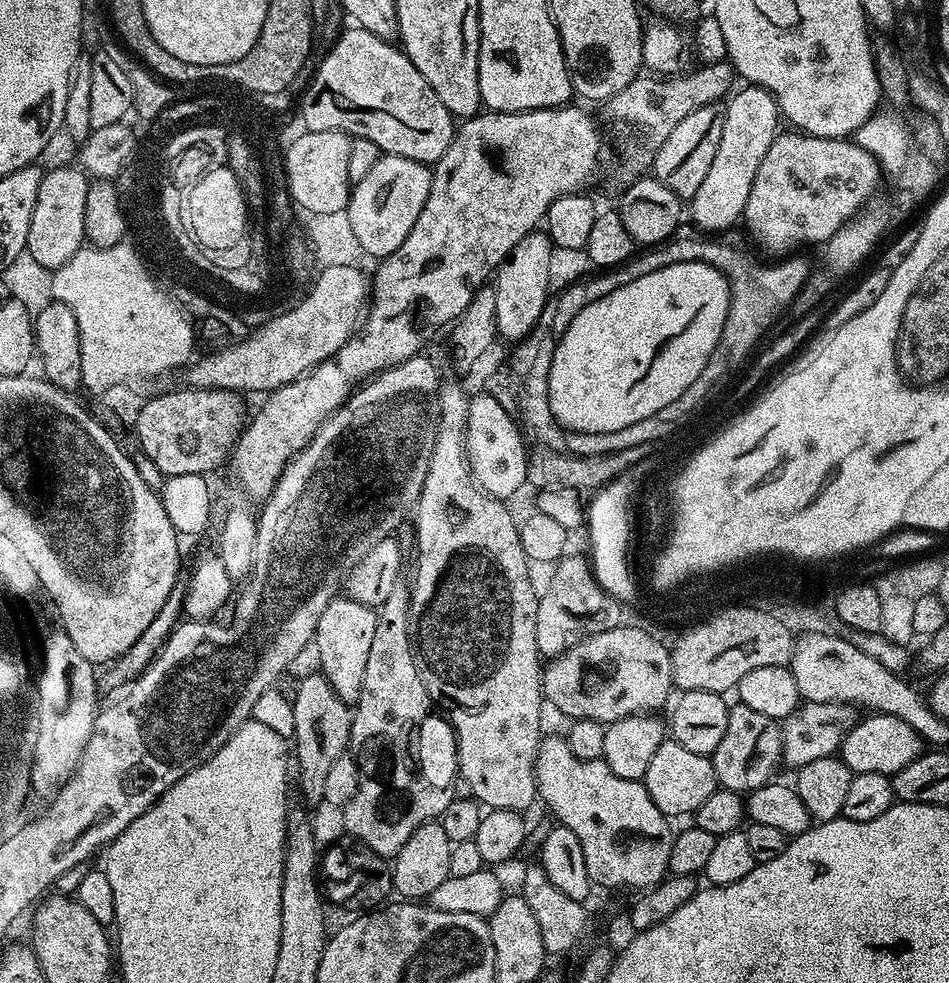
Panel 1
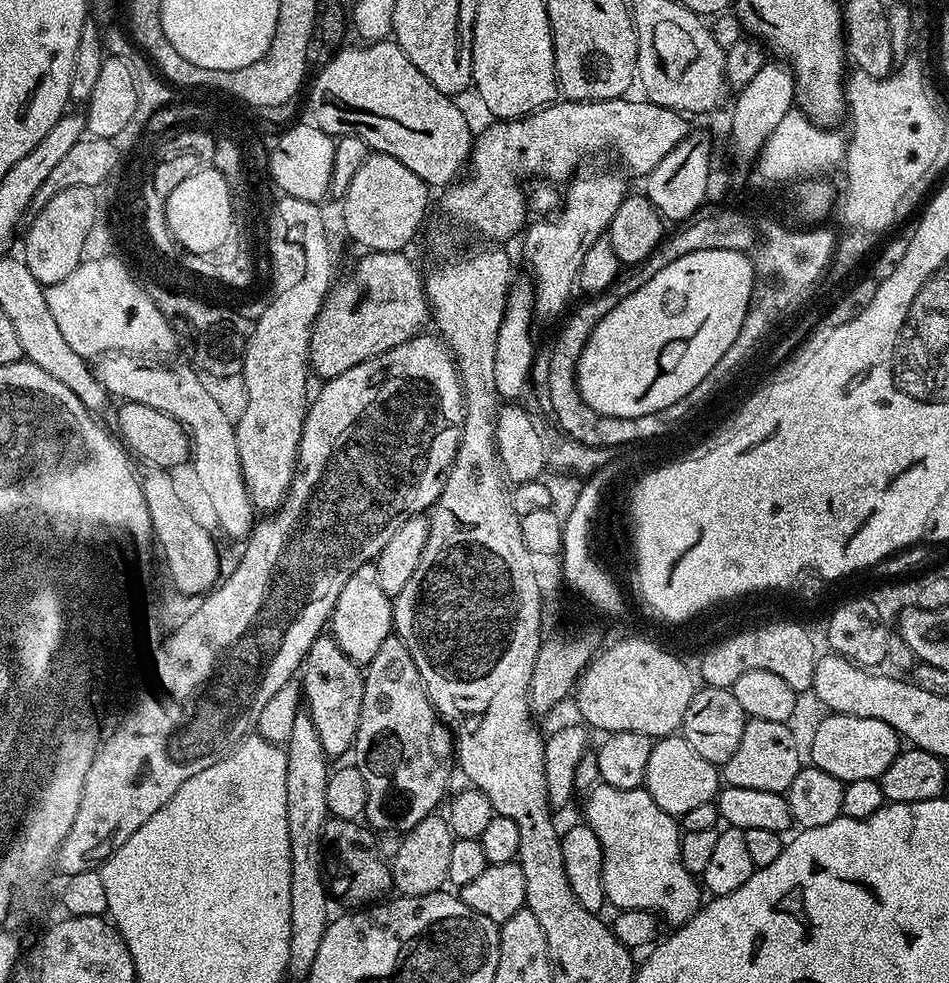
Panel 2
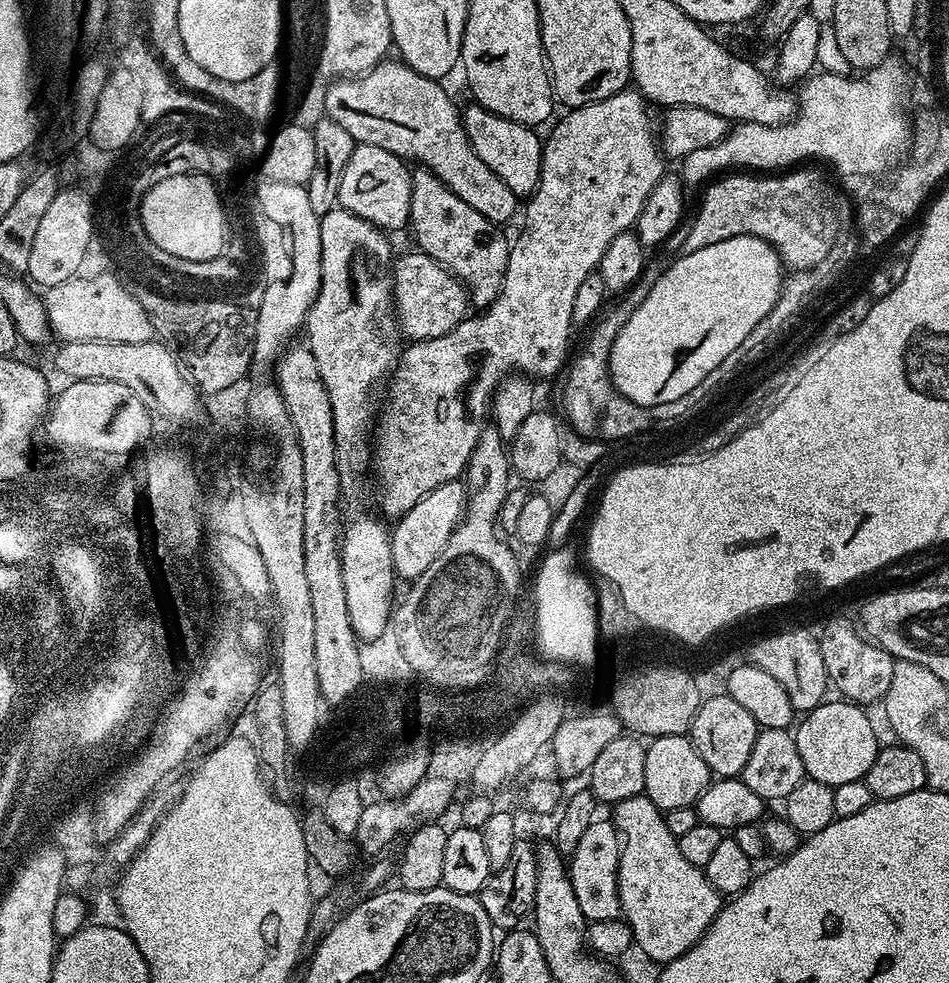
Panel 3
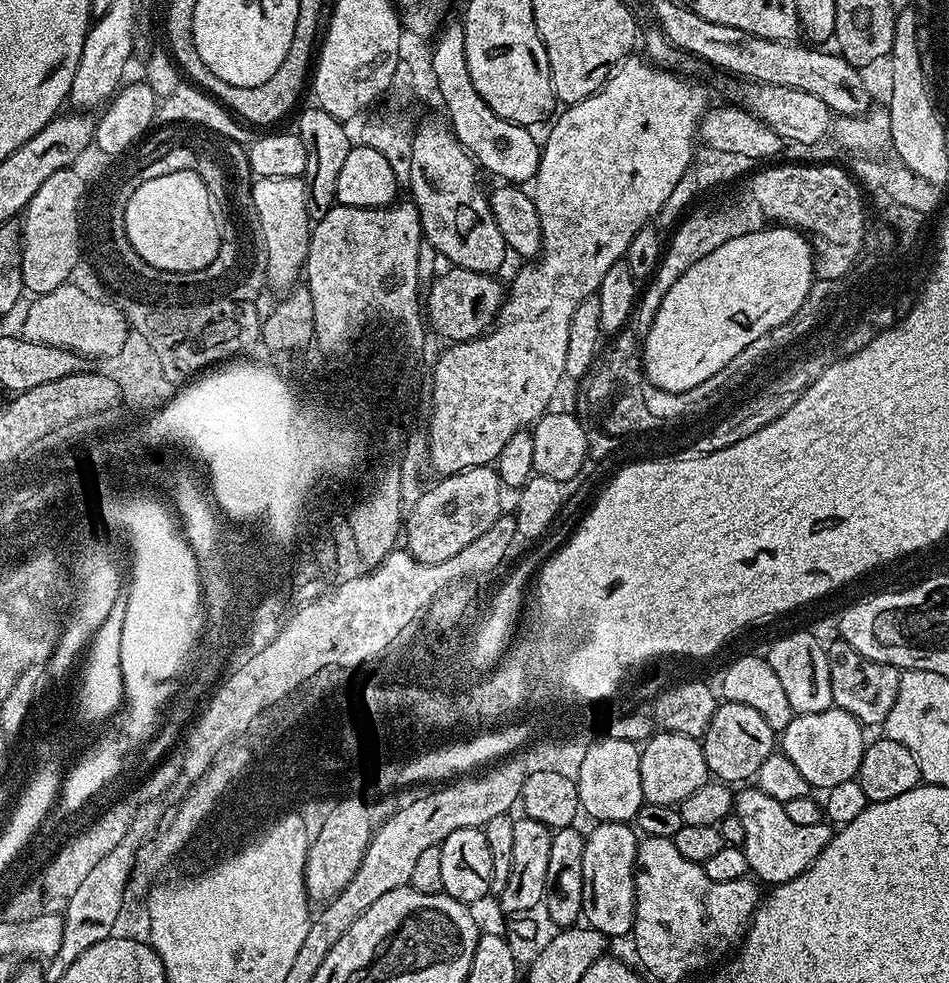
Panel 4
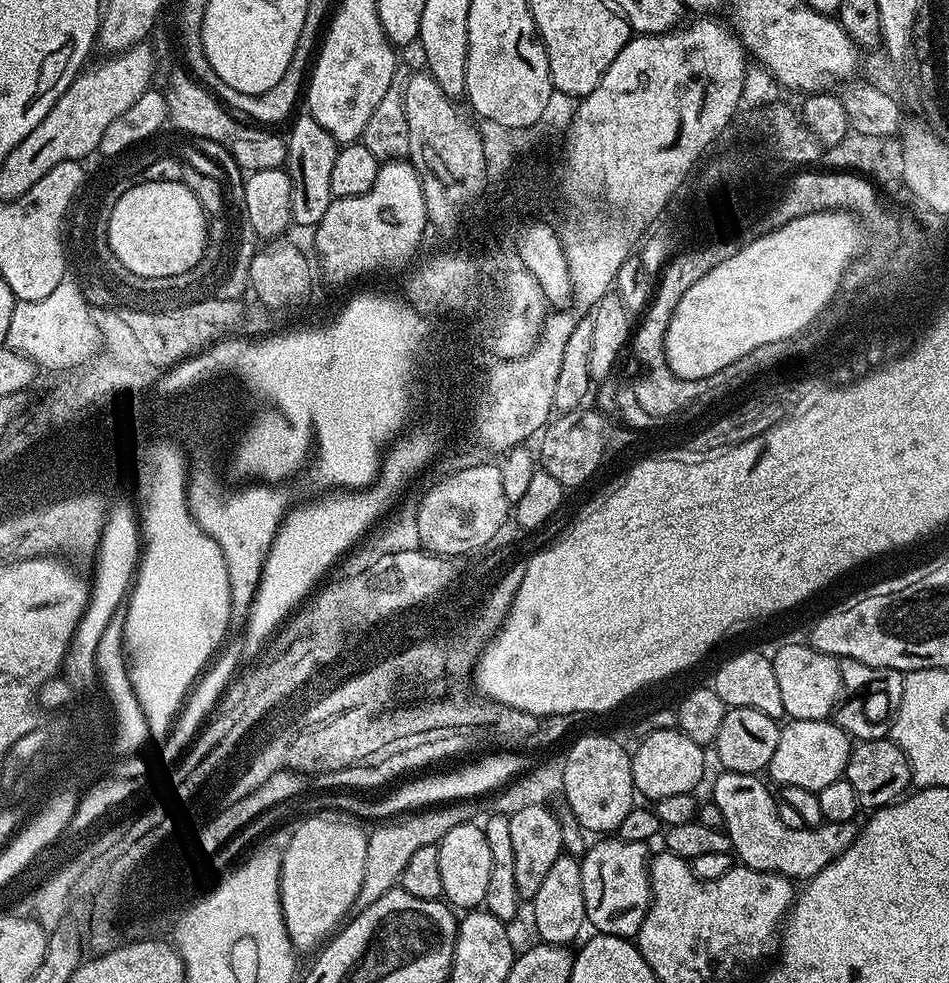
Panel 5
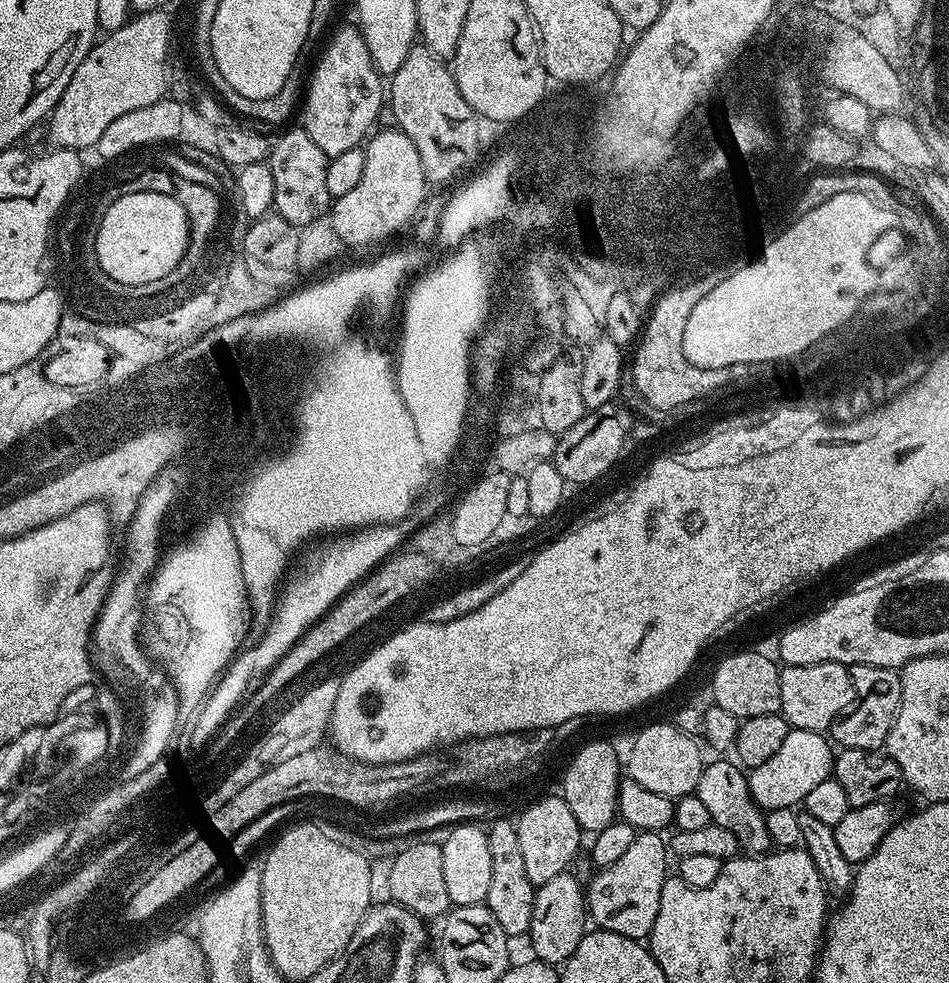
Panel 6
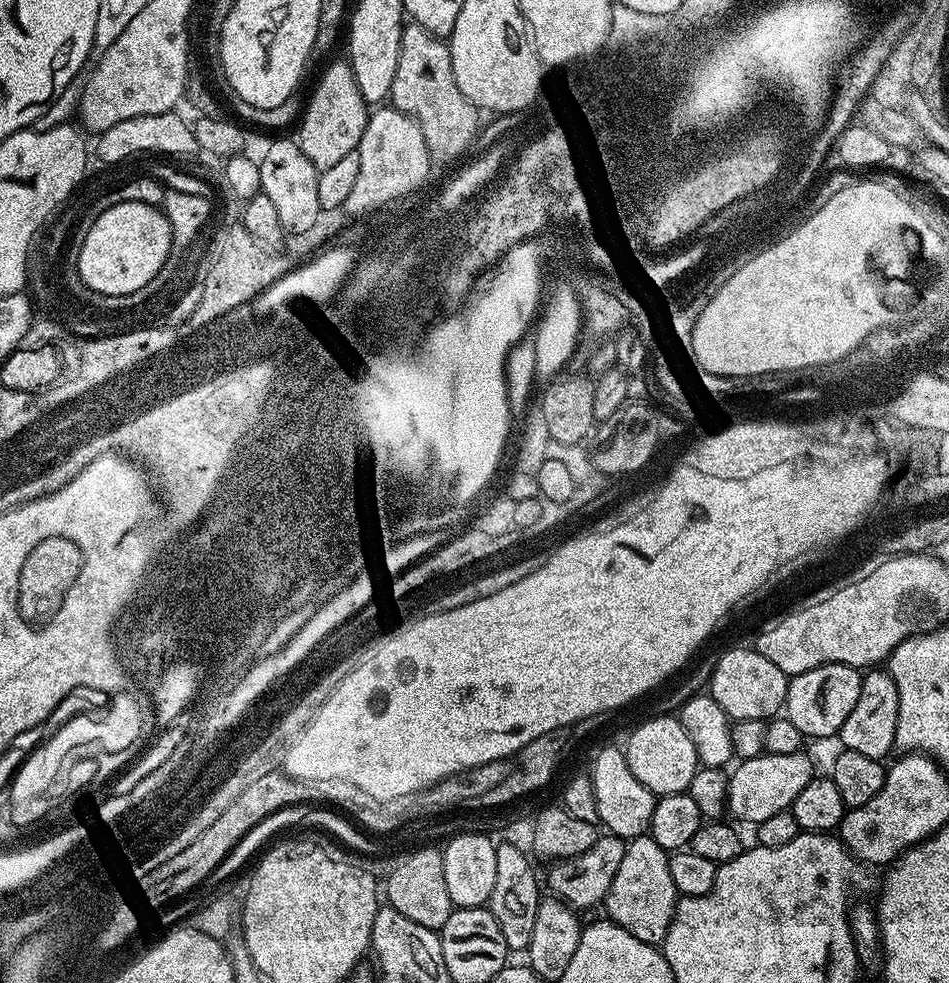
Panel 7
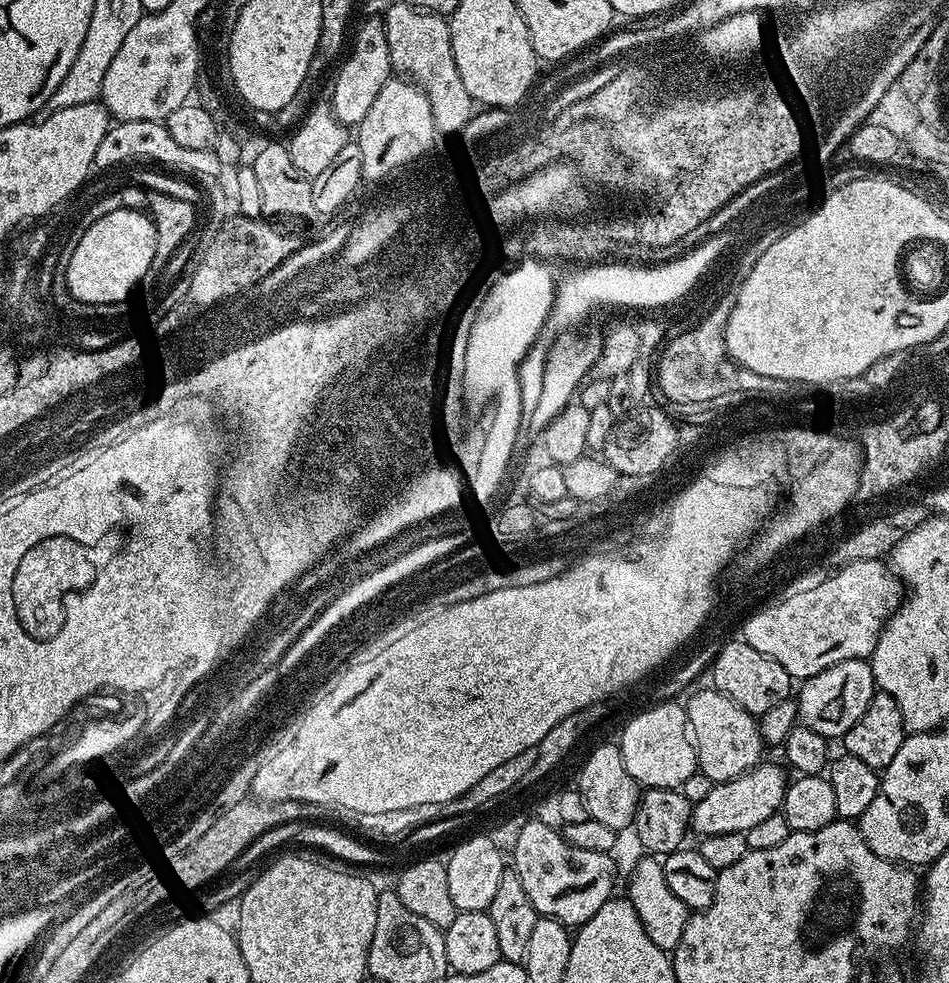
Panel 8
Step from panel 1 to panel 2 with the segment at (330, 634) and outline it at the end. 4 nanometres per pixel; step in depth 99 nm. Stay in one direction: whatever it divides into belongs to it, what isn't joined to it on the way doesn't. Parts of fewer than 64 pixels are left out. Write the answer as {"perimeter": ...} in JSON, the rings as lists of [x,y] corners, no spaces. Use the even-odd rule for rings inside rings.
{"perimeter":[[[375,563],[363,565],[351,575],[341,596],[336,600],[330,621],[331,635],[350,659],[357,662],[372,660],[384,639],[393,635],[392,606],[393,601],[380,588]]]}

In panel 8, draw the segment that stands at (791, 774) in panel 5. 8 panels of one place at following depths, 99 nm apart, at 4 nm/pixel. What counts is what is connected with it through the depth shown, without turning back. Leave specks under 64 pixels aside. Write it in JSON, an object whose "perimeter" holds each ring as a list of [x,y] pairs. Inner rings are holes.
{"perimeter":[[[761,762],[738,778],[727,780],[725,784],[713,783],[710,794],[692,805],[691,831],[697,832],[697,837],[700,838],[710,834],[746,833],[750,826],[781,811],[784,792],[790,783],[789,777],[784,777],[785,769],[781,768],[776,764]]]}

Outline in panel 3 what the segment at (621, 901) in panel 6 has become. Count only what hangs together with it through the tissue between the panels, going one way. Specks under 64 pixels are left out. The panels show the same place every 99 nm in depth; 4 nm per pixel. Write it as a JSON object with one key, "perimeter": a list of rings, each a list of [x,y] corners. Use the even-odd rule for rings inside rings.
{"perimeter":[[[593,818],[582,830],[582,839],[574,846],[568,865],[568,880],[574,886],[574,898],[589,922],[621,919],[618,898],[618,862],[620,861],[620,834],[611,819]]]}

